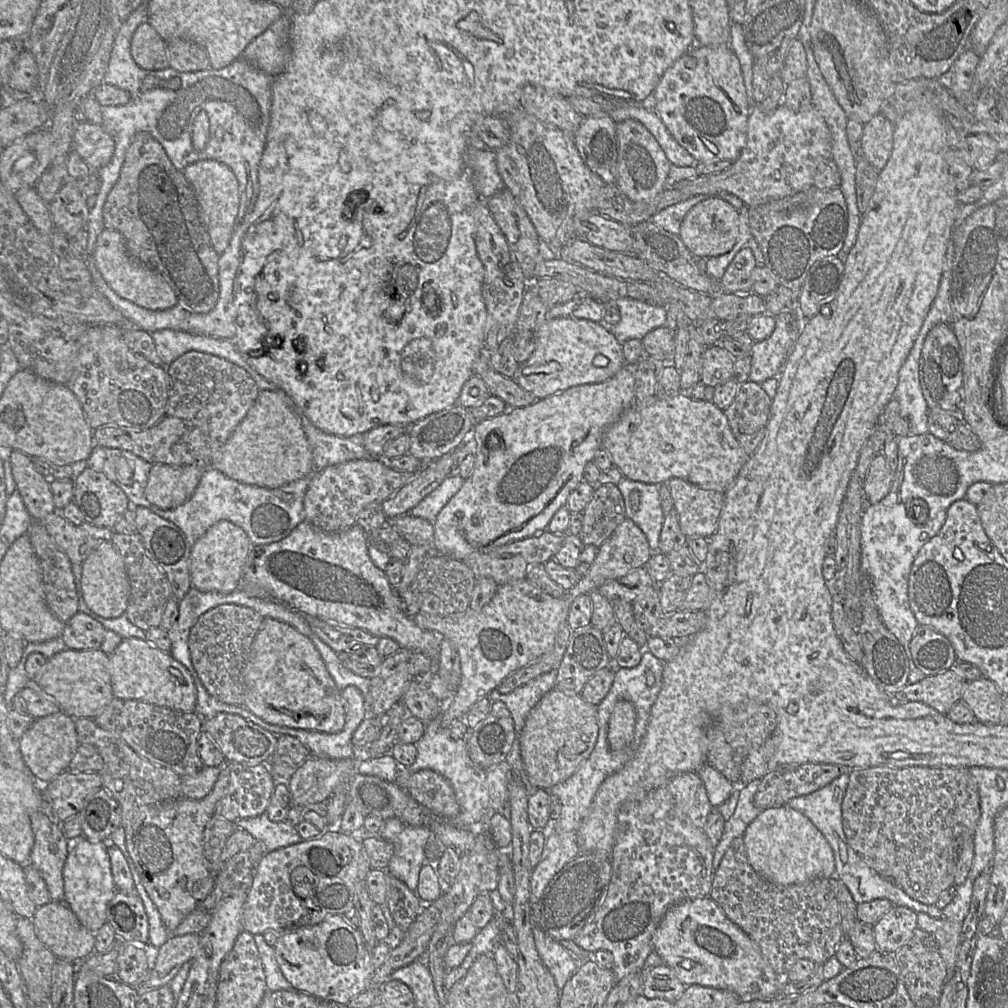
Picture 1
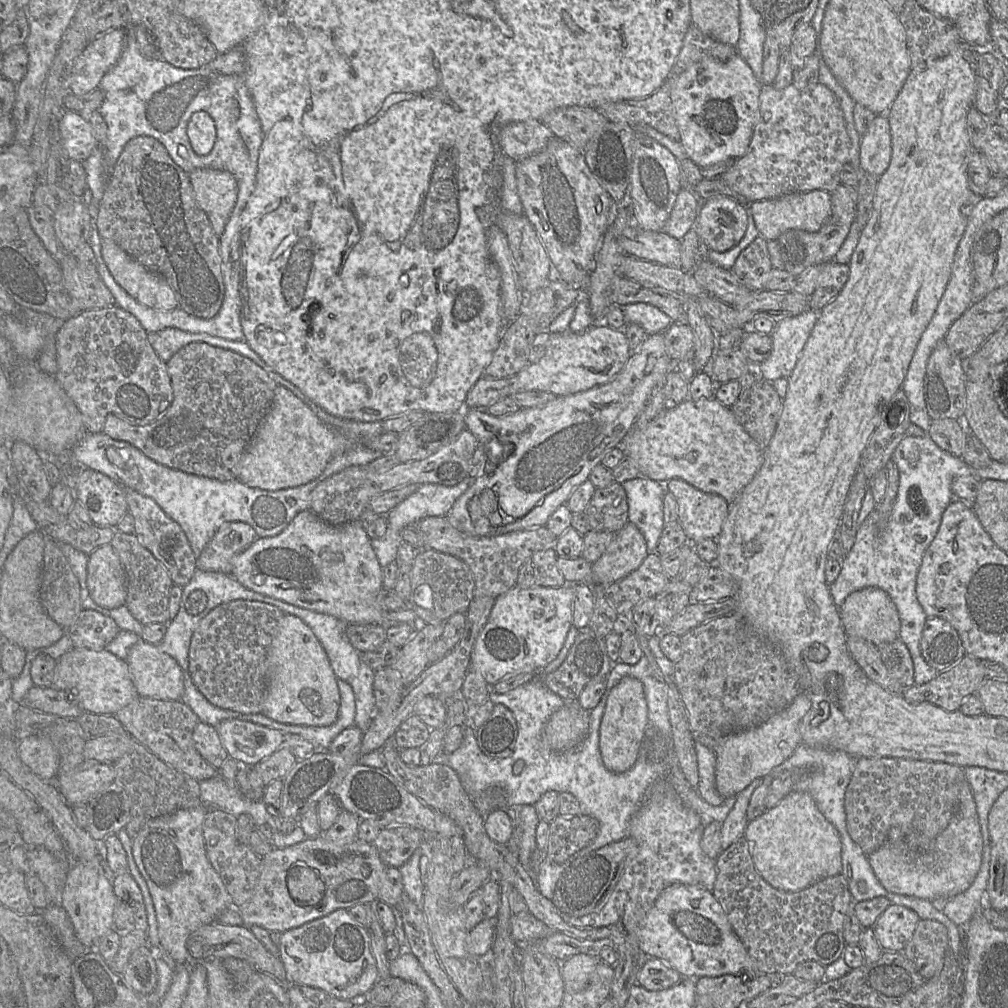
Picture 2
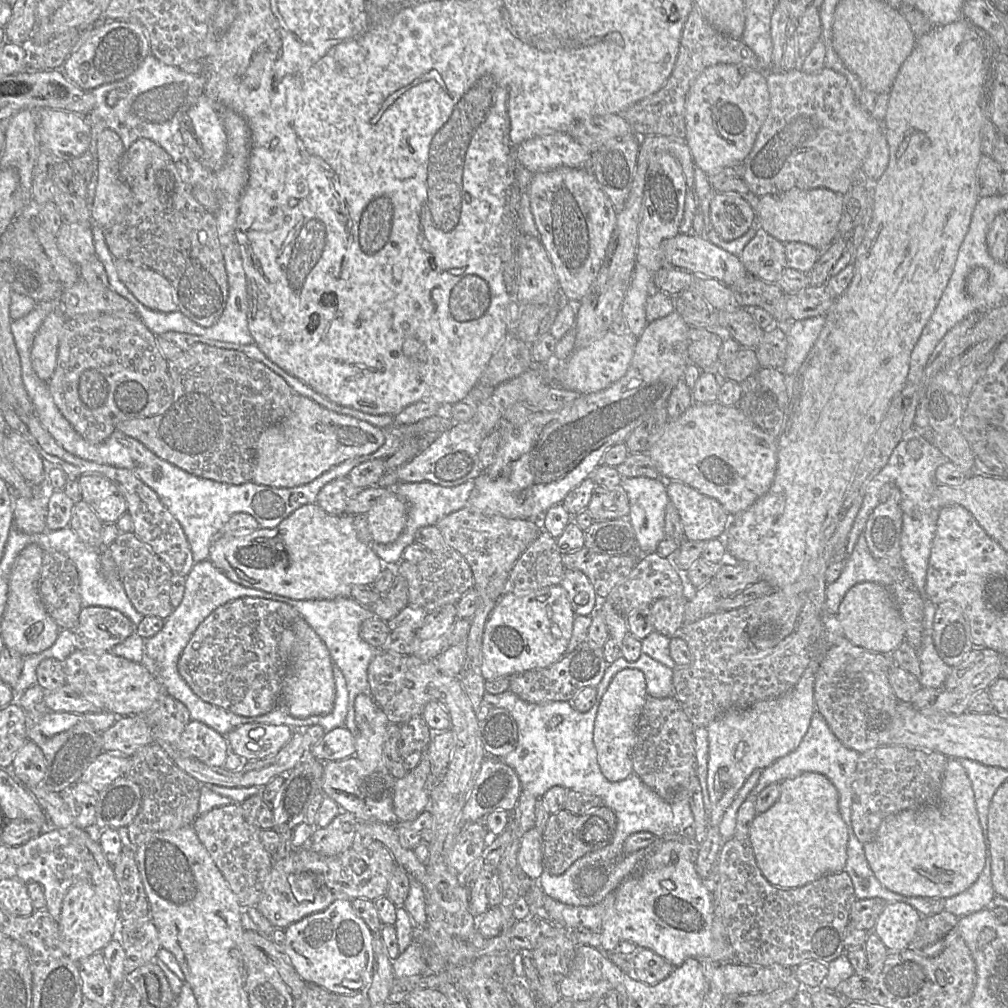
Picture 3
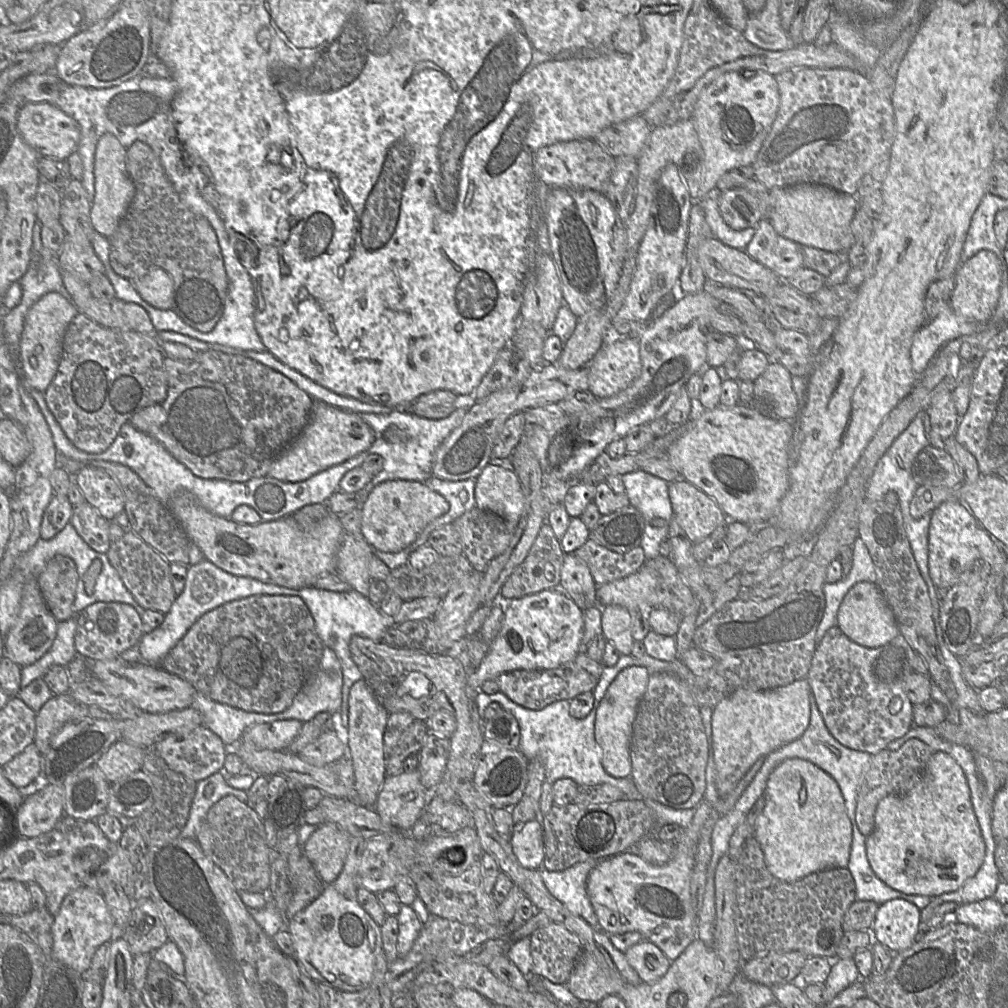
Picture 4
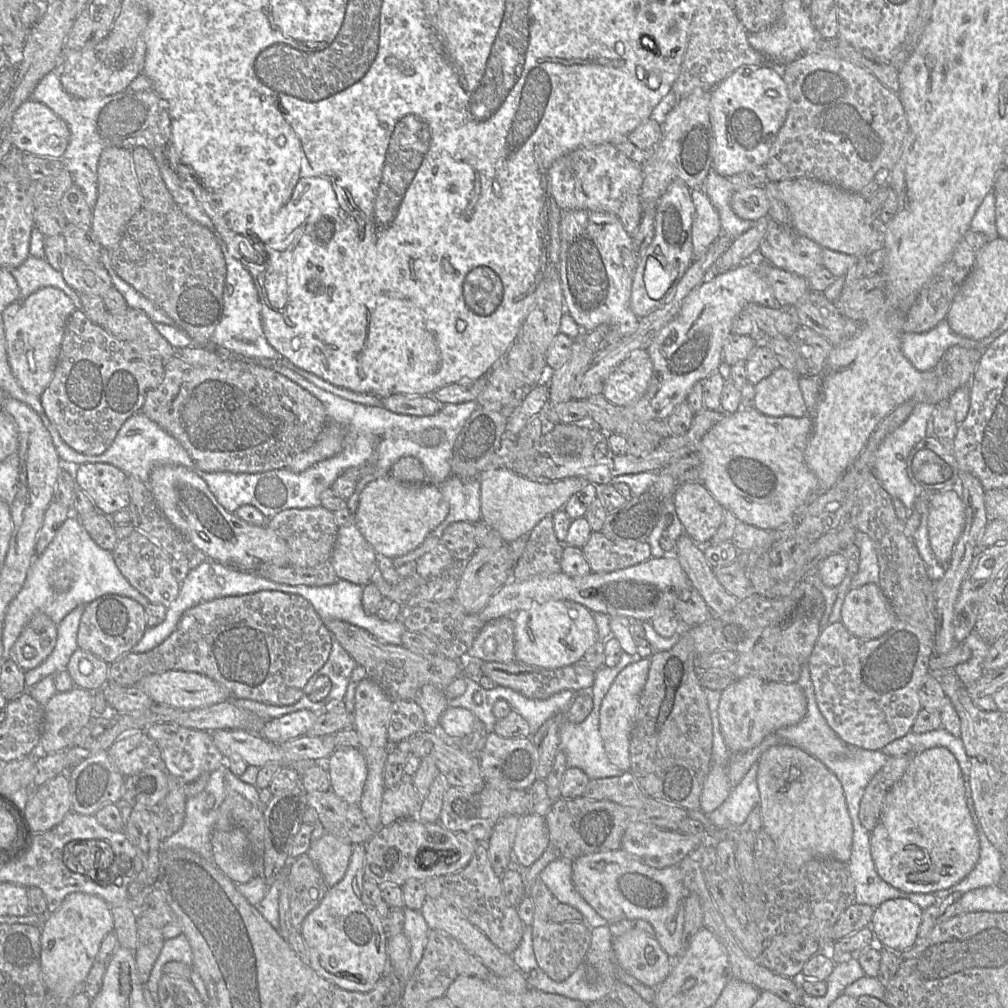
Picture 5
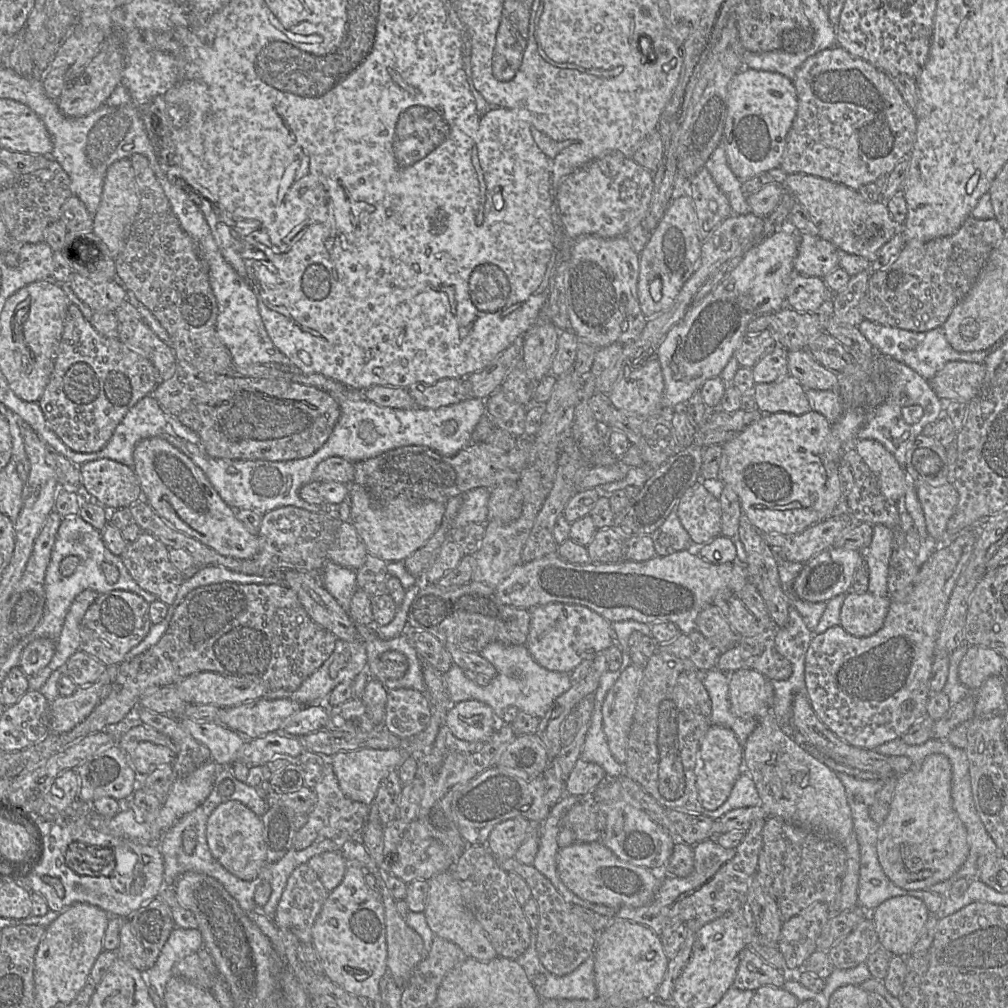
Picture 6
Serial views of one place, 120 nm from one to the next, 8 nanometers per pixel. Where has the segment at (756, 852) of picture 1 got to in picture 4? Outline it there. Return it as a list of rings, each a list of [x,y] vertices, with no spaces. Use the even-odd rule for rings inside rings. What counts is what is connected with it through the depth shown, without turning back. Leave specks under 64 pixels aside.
[[[790,758],[769,775],[765,806],[754,827],[770,873],[784,882],[796,882],[829,868],[847,868],[852,845],[852,824],[841,790],[832,776],[815,764]]]

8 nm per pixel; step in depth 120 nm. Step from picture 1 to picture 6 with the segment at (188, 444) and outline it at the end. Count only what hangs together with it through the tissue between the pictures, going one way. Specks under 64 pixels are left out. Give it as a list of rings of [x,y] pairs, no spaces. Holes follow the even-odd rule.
[[[177,362],[173,375],[161,381],[151,394],[158,401],[164,411],[176,418],[185,426],[195,431],[207,454],[213,458],[233,459],[233,460],[266,460],[284,461],[301,459],[313,455],[327,441],[332,433],[339,417],[340,406],[332,396],[316,387],[295,383],[278,378],[253,378],[253,377],[232,377],[228,375],[211,375],[195,370],[186,362]]]

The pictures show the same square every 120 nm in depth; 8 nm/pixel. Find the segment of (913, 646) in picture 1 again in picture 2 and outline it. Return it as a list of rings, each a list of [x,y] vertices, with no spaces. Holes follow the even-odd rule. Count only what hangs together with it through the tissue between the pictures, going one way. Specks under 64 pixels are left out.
[[[939,617],[927,618],[920,650],[925,662],[938,672],[951,668],[966,655],[958,632]]]

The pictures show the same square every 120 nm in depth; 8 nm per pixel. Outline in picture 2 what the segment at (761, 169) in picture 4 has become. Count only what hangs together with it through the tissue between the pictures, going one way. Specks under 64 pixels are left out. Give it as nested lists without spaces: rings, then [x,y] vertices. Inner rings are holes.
[[[820,82],[807,91],[799,90],[793,84],[783,89],[776,89],[772,84],[762,84],[759,100],[759,120],[747,153],[737,159],[719,178],[751,203],[797,192],[832,192],[836,189],[841,184],[841,168],[850,161],[852,147],[844,114],[836,95]]]

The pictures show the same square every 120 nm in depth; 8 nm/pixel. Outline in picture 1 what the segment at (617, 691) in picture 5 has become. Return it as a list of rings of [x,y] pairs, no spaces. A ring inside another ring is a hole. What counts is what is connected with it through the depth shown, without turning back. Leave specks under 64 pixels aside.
[[[627,700],[618,701],[608,724],[607,740],[611,750],[619,751],[630,744],[634,737],[635,723],[634,705]]]

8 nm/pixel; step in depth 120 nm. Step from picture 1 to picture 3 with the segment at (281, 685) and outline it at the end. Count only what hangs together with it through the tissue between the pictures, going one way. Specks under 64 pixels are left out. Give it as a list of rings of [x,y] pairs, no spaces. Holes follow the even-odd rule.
[[[299,617],[283,632],[279,654],[287,665],[279,706],[285,706],[288,713],[295,718],[330,713],[336,697],[334,664],[326,645],[303,617]]]

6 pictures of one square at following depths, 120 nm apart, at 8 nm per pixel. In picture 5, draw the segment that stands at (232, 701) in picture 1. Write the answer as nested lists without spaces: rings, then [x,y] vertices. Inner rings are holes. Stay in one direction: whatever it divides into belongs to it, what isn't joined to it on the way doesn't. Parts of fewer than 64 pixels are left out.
[[[263,590],[201,602],[184,612],[176,629],[160,645],[144,653],[128,652],[109,665],[107,683],[134,686],[142,678],[169,670],[205,675],[229,693],[228,700],[249,699],[277,706],[295,704],[308,680],[326,661],[332,647],[332,634],[312,604],[299,594]]]

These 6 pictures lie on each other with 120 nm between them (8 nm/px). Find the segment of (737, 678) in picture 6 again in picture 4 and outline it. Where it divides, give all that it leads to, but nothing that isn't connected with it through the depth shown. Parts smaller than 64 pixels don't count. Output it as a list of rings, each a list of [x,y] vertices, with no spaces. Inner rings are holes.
[[[807,678],[767,690],[738,688],[723,698],[713,709],[712,744],[716,766],[716,789],[720,797],[728,795],[760,758],[799,738],[810,722],[811,686]]]

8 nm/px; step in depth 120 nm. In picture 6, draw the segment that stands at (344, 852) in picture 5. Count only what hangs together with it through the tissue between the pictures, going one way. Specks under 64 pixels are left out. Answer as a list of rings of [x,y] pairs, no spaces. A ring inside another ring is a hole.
[[[341,851],[314,855],[307,863],[329,892],[341,883],[347,869],[347,862]]]

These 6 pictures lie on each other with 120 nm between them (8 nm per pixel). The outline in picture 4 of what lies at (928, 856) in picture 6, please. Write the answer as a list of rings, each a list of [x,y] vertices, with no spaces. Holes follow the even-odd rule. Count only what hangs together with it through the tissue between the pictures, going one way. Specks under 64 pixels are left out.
[[[934,752],[917,784],[904,795],[889,795],[876,807],[873,831],[866,837],[866,855],[875,875],[904,894],[936,897],[958,890],[981,867],[985,842],[971,803],[965,774],[947,753]]]

